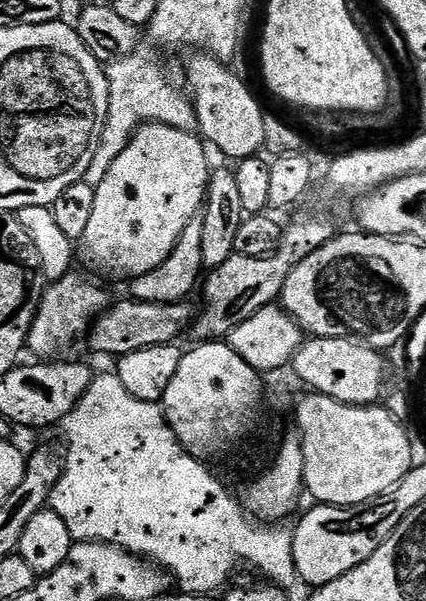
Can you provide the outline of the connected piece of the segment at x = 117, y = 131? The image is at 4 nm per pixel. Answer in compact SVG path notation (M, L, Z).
M134 54L124 56L121 60L112 61L105 68L109 101L107 102L107 118L103 122L103 134L99 138L99 146L95 146L95 158L91 158L91 166L87 166L82 183L98 185L103 182L107 170L111 170L111 162L123 154L123 150L133 139L133 133L143 124L162 124L175 130L196 133L198 131L197 115L193 109L193 101L184 91L169 84L161 64L149 56Z

